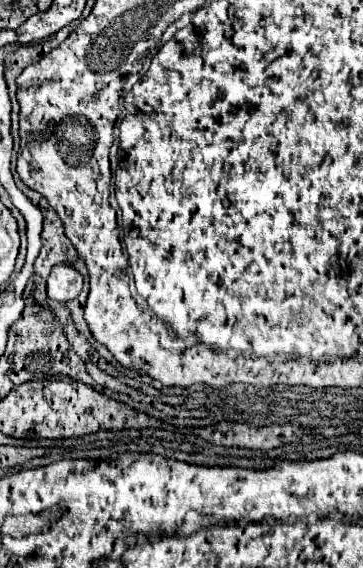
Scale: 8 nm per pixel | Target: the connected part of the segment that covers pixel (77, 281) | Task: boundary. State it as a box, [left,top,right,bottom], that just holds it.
[47,264,83,302]

